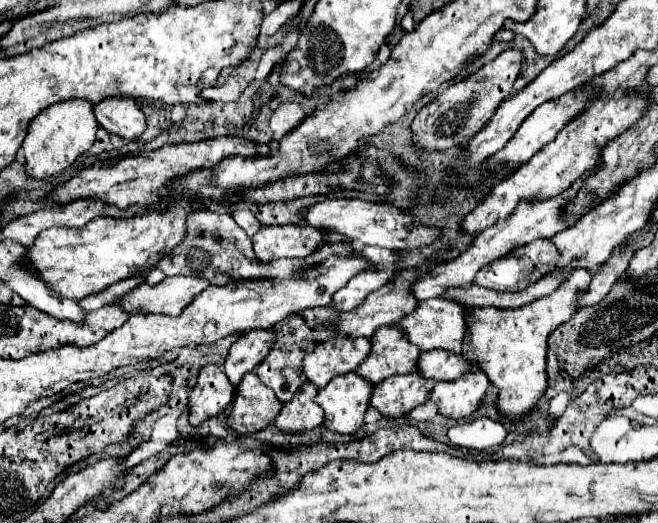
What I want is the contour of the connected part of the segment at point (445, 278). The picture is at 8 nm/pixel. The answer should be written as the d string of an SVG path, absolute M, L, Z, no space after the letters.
M585 173L579 181L575 181L575 185L571 185L565 193L561 193L561 195L557 195L557 197L551 197L551 199L547 199L547 201L537 201L537 203L521 201L521 203L517 205L517 209L513 211L513 215L509 215L509 217L503 219L503 221L497 221L493 227L489 227L489 229L485 229L483 233L479 233L479 235L475 237L475 241L469 245L469 249L463 251L457 259L447 261L447 263L441 263L441 265L437 265L435 269L427 271L427 273L415 283L413 295L415 295L417 299L425 301L425 299L433 299L433 297L443 297L443 293L445 293L447 289L451 289L451 287L467 287L467 285L473 283L477 271L479 271L481 267L485 267L487 263L491 263L491 261L495 261L495 259L499 259L499 257L505 257L505 255L511 253L513 249L517 249L517 247L521 247L521 245L527 245L527 243L531 243L531 241L535 241L535 239L553 237L555 233L563 231L567 225L565 225L565 221L561 219L561 207L563 207L563 203L565 203L567 199L571 199L571 197L577 193L577 189L579 189L581 183L585 181L585 177L587 177L587 173Z

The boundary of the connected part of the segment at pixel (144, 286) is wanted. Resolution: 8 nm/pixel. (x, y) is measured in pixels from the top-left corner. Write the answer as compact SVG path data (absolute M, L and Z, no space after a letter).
M165 277L157 285L143 281L131 289L131 293L125 293L117 305L129 317L147 313L179 315L205 287L209 287L209 283L197 277Z

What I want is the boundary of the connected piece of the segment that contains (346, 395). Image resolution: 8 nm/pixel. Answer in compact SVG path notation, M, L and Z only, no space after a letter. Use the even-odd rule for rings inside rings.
M351 371L351 373L345 373L345 375L339 375L339 377L333 377L327 387L323 387L315 401L323 407L325 411L325 421L323 425L335 433L355 433L361 425L363 425L363 417L365 417L365 411L369 407L369 399L371 399L371 393L373 393L373 385L367 381L367 379L361 379L357 375L357 371Z

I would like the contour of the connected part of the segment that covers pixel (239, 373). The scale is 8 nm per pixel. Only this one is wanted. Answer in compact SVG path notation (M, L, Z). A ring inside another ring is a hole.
M253 329L251 333L239 335L239 339L231 345L229 355L225 359L225 375L233 385L241 381L241 377L259 365L277 341L277 333L273 329Z

